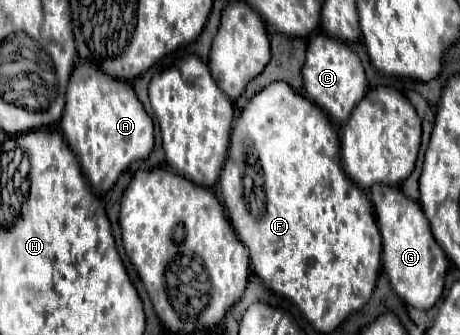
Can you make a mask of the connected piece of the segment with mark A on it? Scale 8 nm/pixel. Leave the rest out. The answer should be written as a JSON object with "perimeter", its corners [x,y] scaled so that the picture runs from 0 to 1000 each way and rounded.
{"perimeter":[[[174,191],[157,215],[130,388],[152,430],[152,448],[170,466],[178,519],[213,585],[230,579],[287,484],[317,478],[335,436],[330,352],[296,293],[291,263],[230,227],[200,191]]]}

